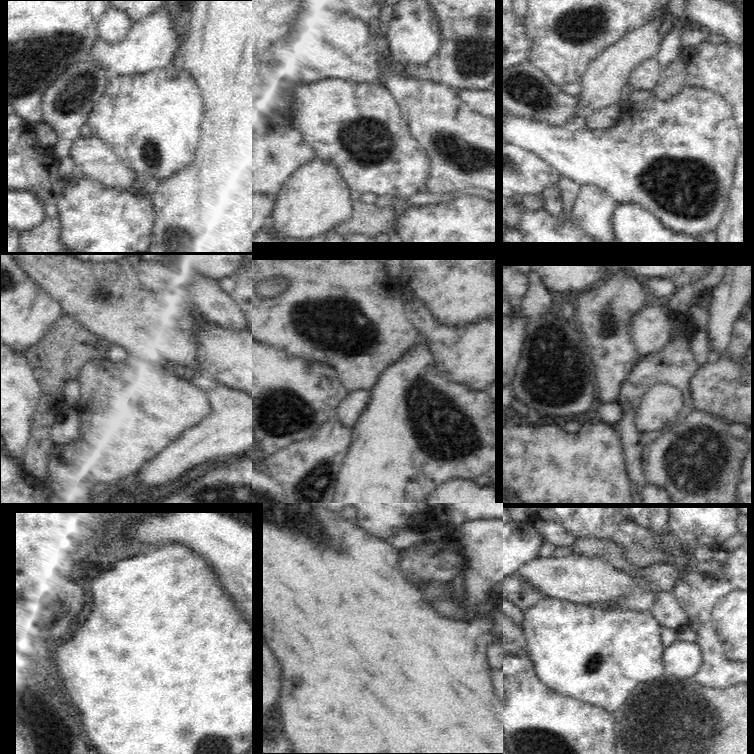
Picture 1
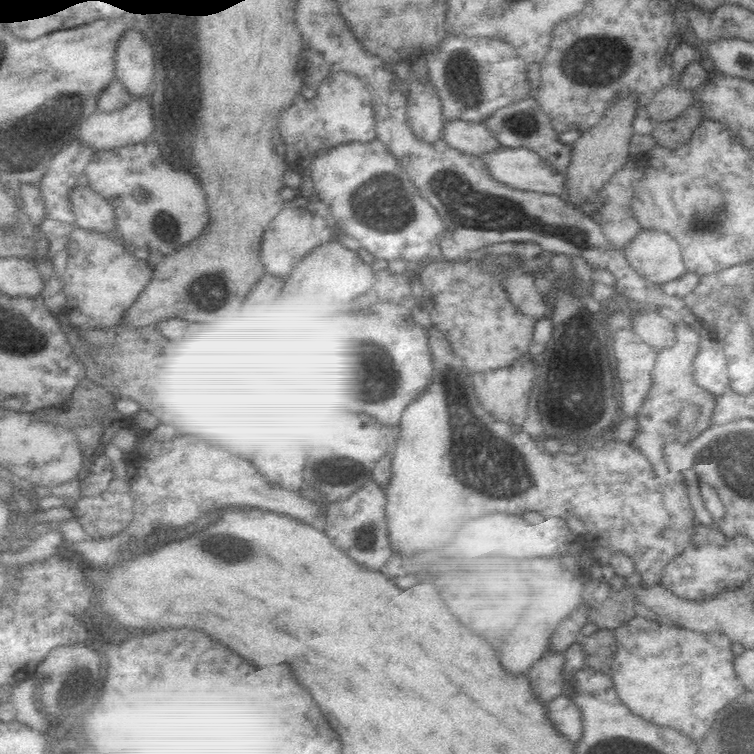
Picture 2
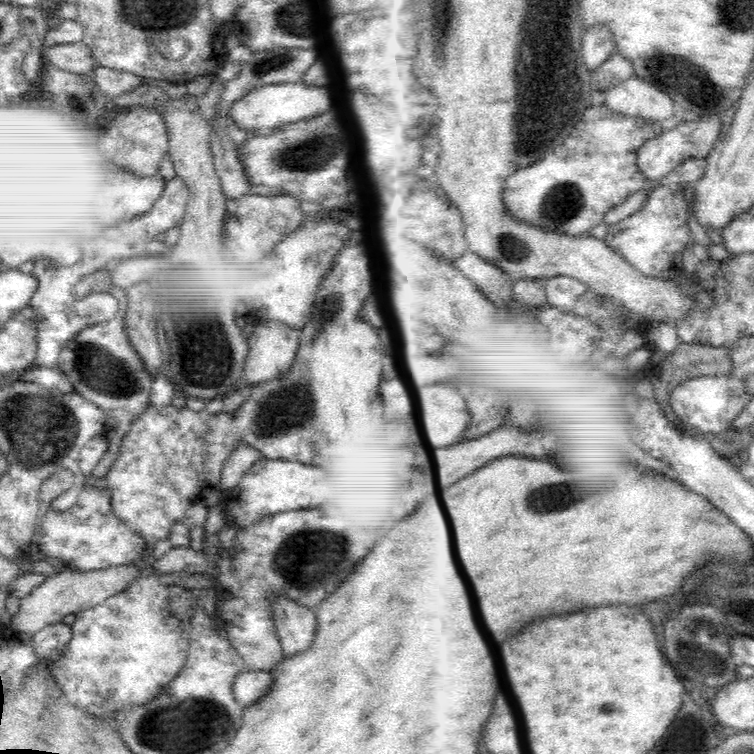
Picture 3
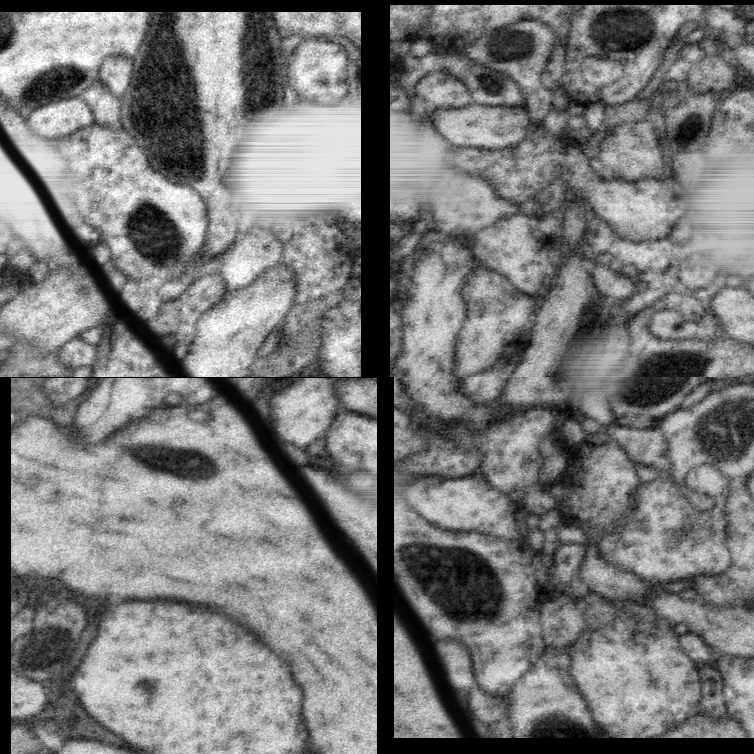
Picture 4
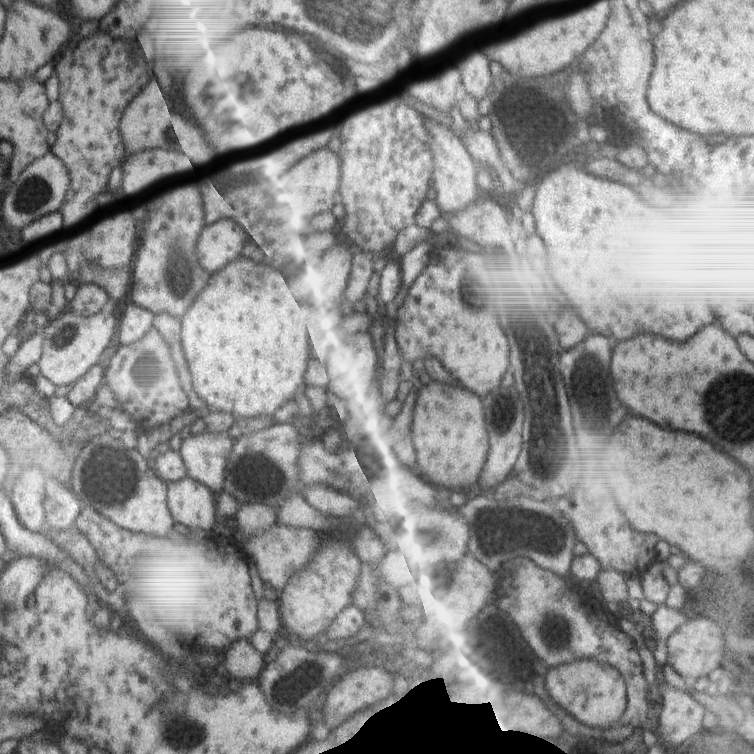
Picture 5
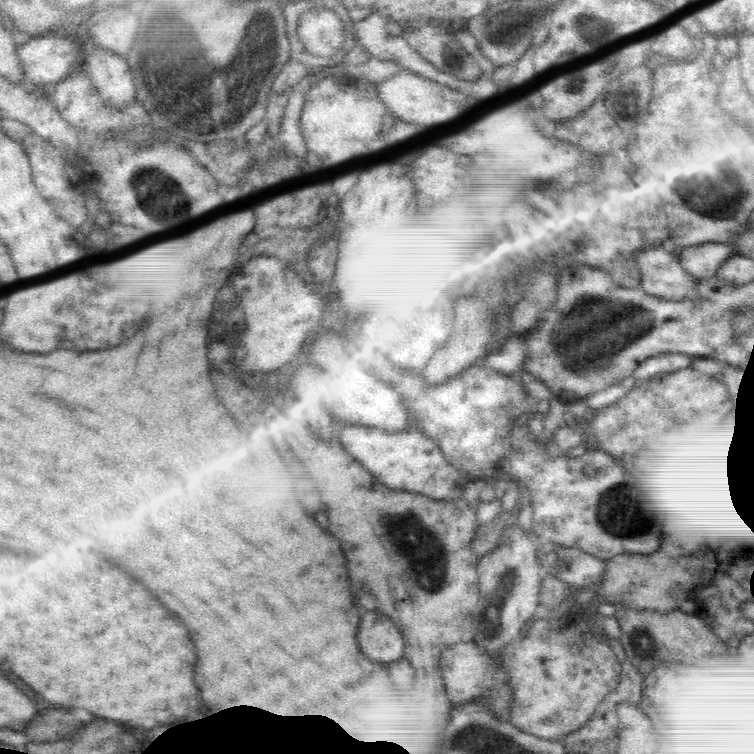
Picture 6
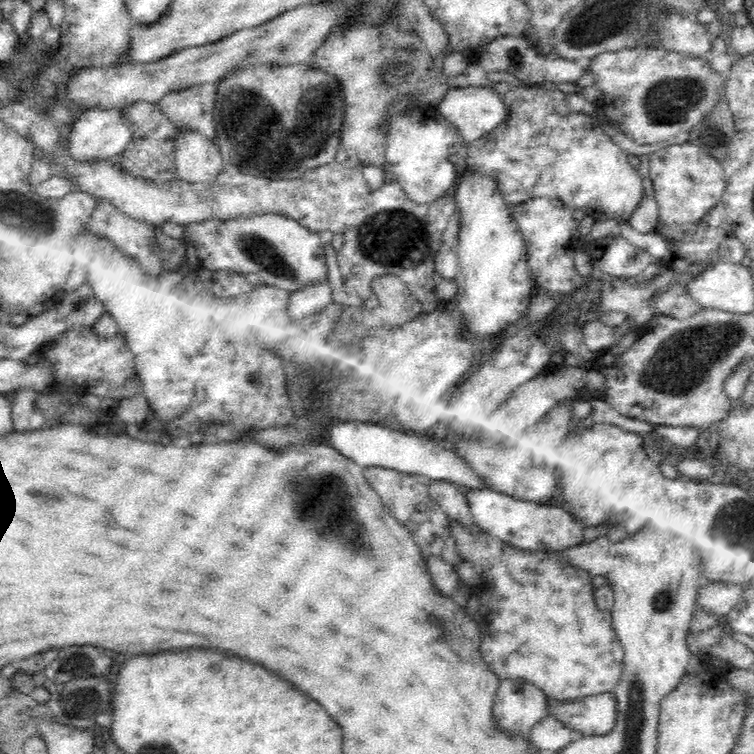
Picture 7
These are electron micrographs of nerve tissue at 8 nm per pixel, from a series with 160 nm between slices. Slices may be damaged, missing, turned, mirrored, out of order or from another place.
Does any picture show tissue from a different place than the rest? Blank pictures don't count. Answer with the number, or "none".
5

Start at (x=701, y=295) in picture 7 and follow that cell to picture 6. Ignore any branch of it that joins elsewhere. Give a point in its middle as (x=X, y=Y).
(x=664, y=275)

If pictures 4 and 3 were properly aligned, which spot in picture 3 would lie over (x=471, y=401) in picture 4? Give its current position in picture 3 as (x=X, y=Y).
(x=295, y=392)

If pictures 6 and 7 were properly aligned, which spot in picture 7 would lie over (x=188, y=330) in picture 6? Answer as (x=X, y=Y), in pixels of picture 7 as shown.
(x=321, y=405)

